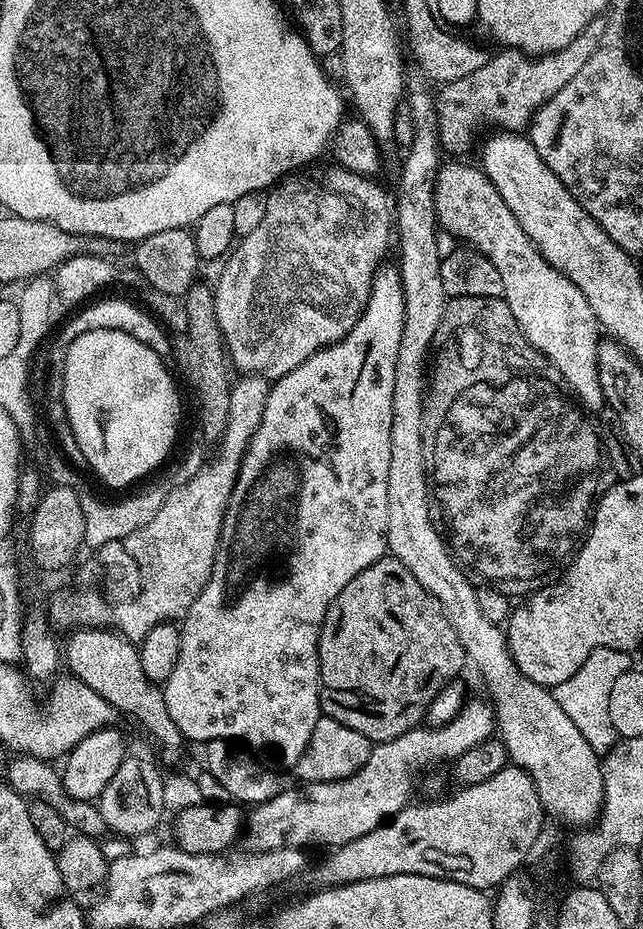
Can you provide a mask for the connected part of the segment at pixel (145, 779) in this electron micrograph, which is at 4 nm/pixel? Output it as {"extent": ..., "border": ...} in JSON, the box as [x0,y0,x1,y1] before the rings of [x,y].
{"extent":[98,754,165,838],"border":[[[135,754],[129,755],[122,766],[118,766],[118,774],[110,778],[106,790],[102,790],[98,807],[104,819],[104,827],[109,833],[123,838],[144,836],[159,822],[160,815],[165,815],[162,800],[165,777],[160,774],[161,769],[153,764],[148,760],[139,760]]]}

